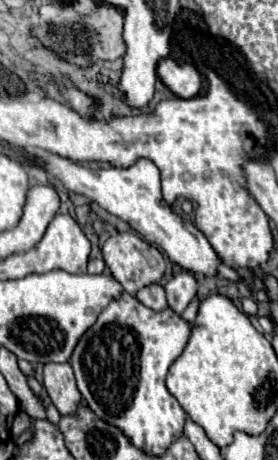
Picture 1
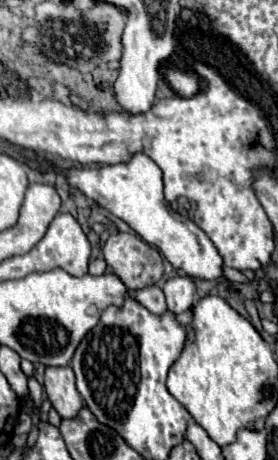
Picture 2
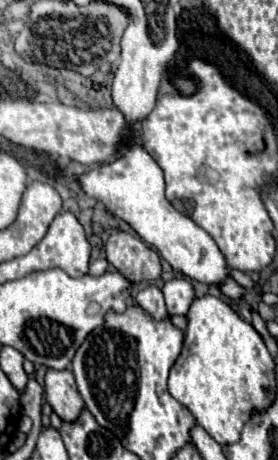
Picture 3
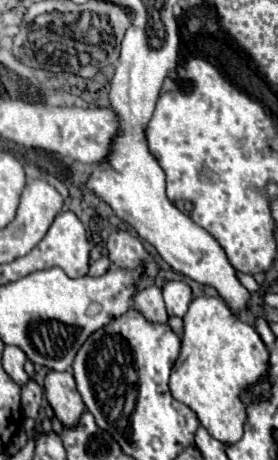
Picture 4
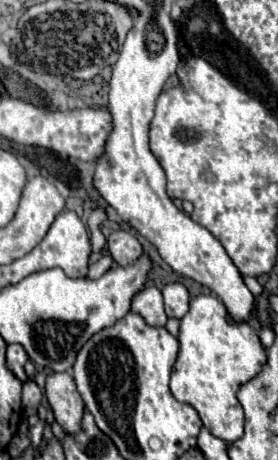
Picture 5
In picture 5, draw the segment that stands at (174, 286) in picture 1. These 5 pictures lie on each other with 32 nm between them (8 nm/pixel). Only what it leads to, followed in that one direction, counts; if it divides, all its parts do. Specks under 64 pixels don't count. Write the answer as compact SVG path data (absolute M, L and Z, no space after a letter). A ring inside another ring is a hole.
M174 282L174 284L166 284L162 288L162 296L164 296L164 306L166 306L166 316L168 318L182 318L186 312L188 312L188 302L190 302L190 296L188 296L188 290Z

